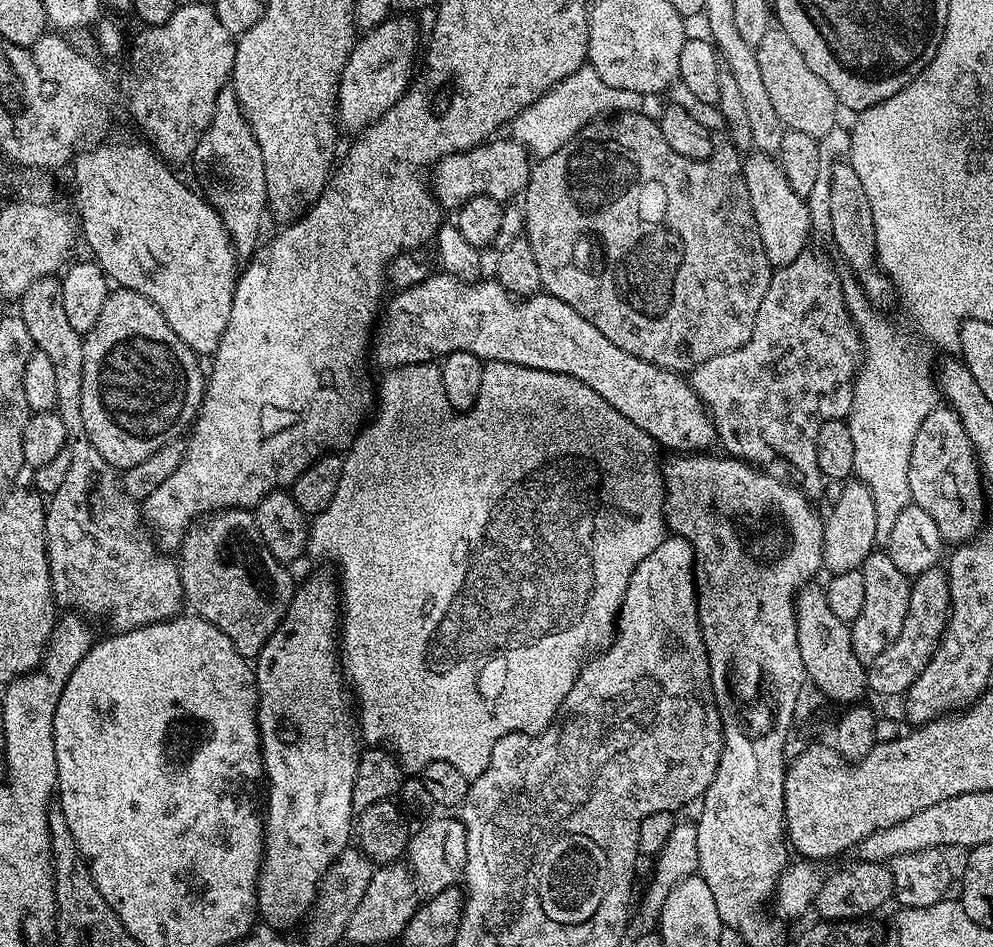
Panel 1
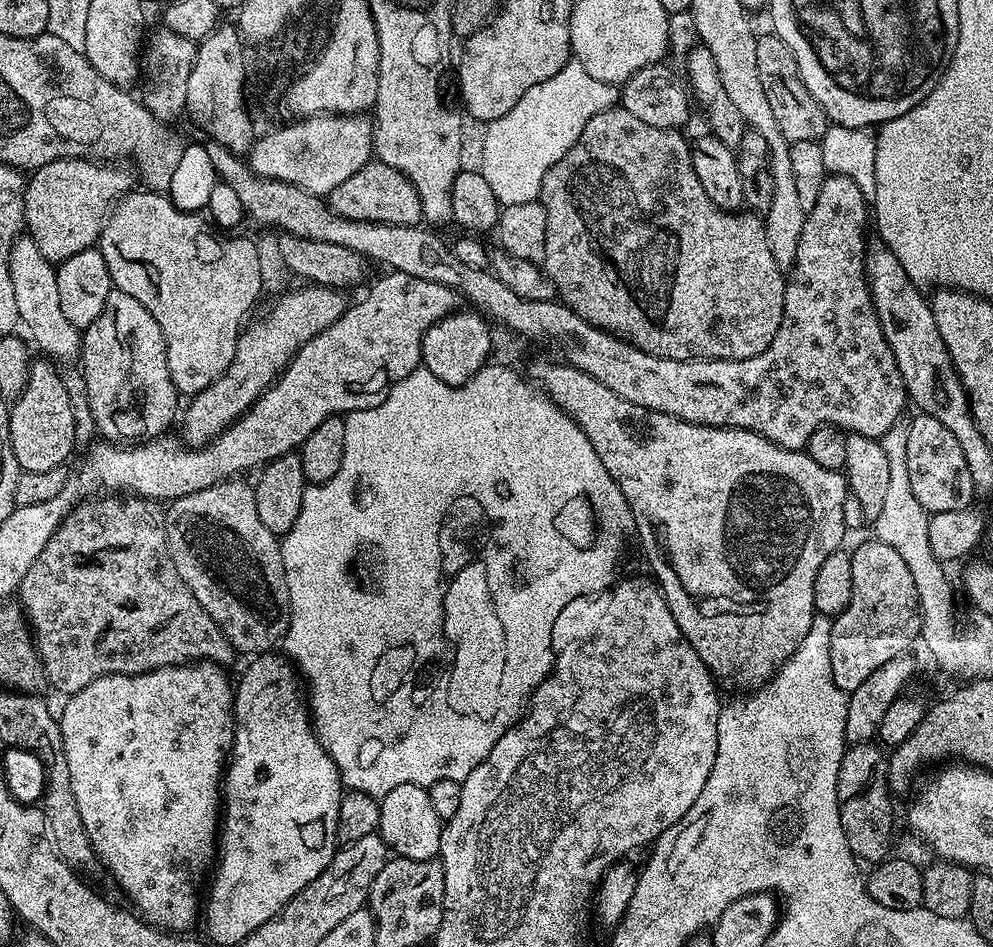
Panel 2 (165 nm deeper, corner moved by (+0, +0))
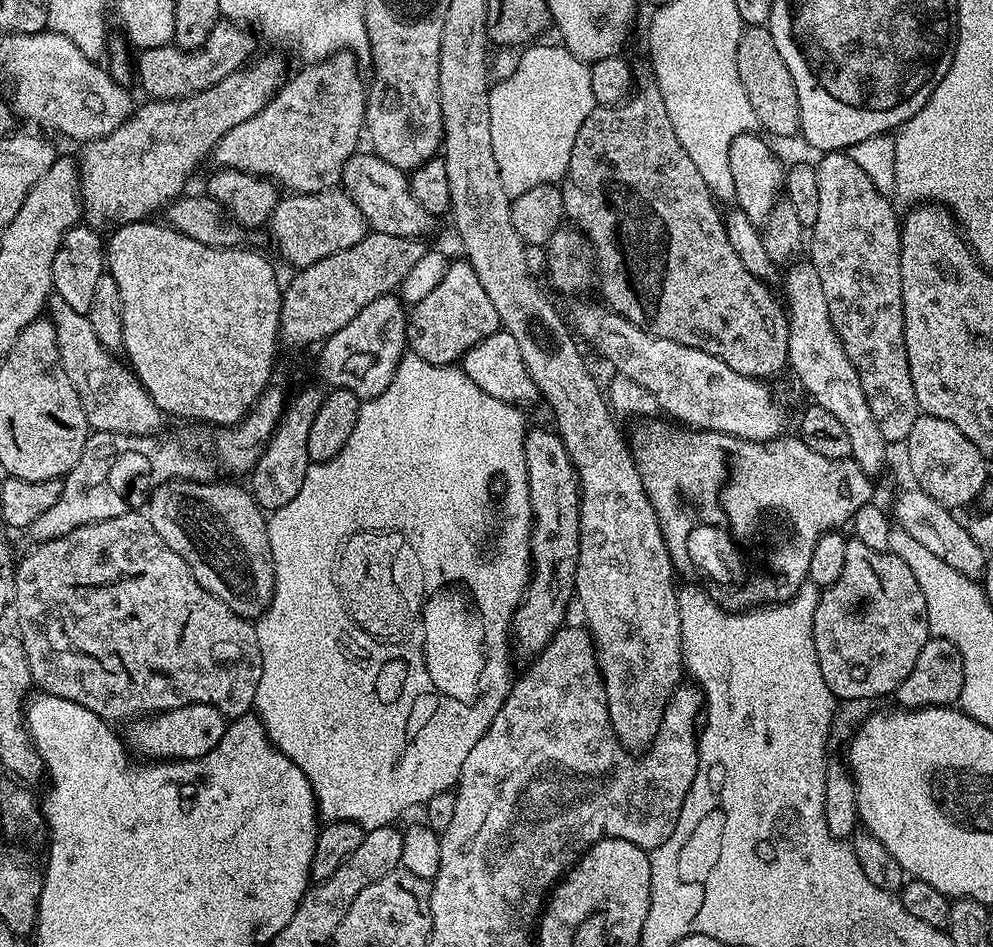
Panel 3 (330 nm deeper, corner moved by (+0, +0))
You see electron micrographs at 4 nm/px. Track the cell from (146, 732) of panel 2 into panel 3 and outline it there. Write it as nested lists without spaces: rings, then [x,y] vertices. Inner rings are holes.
[[[187,704],[169,712],[157,712],[151,718],[133,719],[130,727],[126,740],[131,751],[141,752],[141,757],[149,761],[197,760],[218,746],[224,736],[226,717],[209,704]]]

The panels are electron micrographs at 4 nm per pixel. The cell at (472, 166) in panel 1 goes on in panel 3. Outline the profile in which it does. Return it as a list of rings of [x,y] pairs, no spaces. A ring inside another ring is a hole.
[[[343,190],[315,192],[309,196],[288,194],[285,197],[285,200],[284,197],[277,199],[266,228],[272,231],[272,240],[281,258],[289,260],[293,269],[309,268],[330,254],[338,254],[338,250],[350,250],[350,246],[370,231],[358,206],[354,206],[348,193]]]

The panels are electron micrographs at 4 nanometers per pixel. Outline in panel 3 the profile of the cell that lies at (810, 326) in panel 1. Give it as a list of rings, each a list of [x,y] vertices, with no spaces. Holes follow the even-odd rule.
[[[847,151],[826,152],[819,157],[820,164],[815,165],[818,174],[818,222],[810,229],[810,259],[813,266],[818,270],[818,278],[822,278],[822,290],[826,293],[826,306],[830,306],[830,322],[834,324],[834,330],[840,335],[842,346],[850,358],[850,362],[860,372],[860,381],[864,387],[864,393],[868,399],[870,410],[874,414],[874,422],[878,422],[878,430],[885,442],[892,440],[907,441],[910,429],[914,426],[916,419],[921,416],[918,398],[914,398],[914,382],[910,382],[910,362],[906,358],[906,342],[904,341],[904,311],[902,310],[902,266],[900,265],[900,225],[898,212],[892,209],[893,201],[887,196],[880,194],[865,173],[848,156]]]

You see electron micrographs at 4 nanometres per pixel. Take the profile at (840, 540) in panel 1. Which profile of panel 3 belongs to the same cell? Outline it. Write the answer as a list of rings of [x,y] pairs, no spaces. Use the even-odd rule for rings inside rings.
[[[808,258],[793,263],[785,272],[788,272],[784,276],[784,294],[788,298],[788,368],[812,395],[811,403],[822,406],[822,410],[830,410],[830,414],[834,414],[834,418],[838,418],[846,429],[846,434],[850,434],[851,460],[867,476],[879,477],[888,460],[889,445],[878,430],[878,422],[874,422],[874,414],[860,381],[860,372],[850,362],[840,335],[830,322],[830,306],[826,306],[822,278],[818,278],[818,270]]]

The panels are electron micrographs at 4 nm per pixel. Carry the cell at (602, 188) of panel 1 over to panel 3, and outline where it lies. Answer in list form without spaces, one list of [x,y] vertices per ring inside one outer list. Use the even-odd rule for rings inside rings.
[[[651,71],[637,75],[634,80],[634,95],[617,104],[614,108],[596,106],[589,111],[586,122],[578,130],[578,138],[574,138],[574,150],[570,150],[568,173],[562,178],[560,193],[564,203],[564,215],[567,223],[581,232],[592,246],[594,268],[598,273],[598,288],[604,295],[603,303],[617,314],[625,316],[634,326],[640,327],[658,339],[669,339],[680,342],[683,346],[696,347],[698,350],[712,354],[726,362],[731,369],[740,375],[753,378],[776,376],[788,368],[788,313],[785,305],[776,301],[769,285],[759,280],[746,266],[742,266],[742,258],[734,254],[734,246],[730,246],[730,238],[724,229],[724,216],[719,212],[717,201],[712,191],[706,186],[702,174],[698,174],[698,166],[694,166],[690,154],[682,150],[682,142],[678,142],[678,134],[674,134],[674,122],[670,122],[670,114],[666,114],[666,102],[662,102],[660,87],[656,85],[656,77]]]

